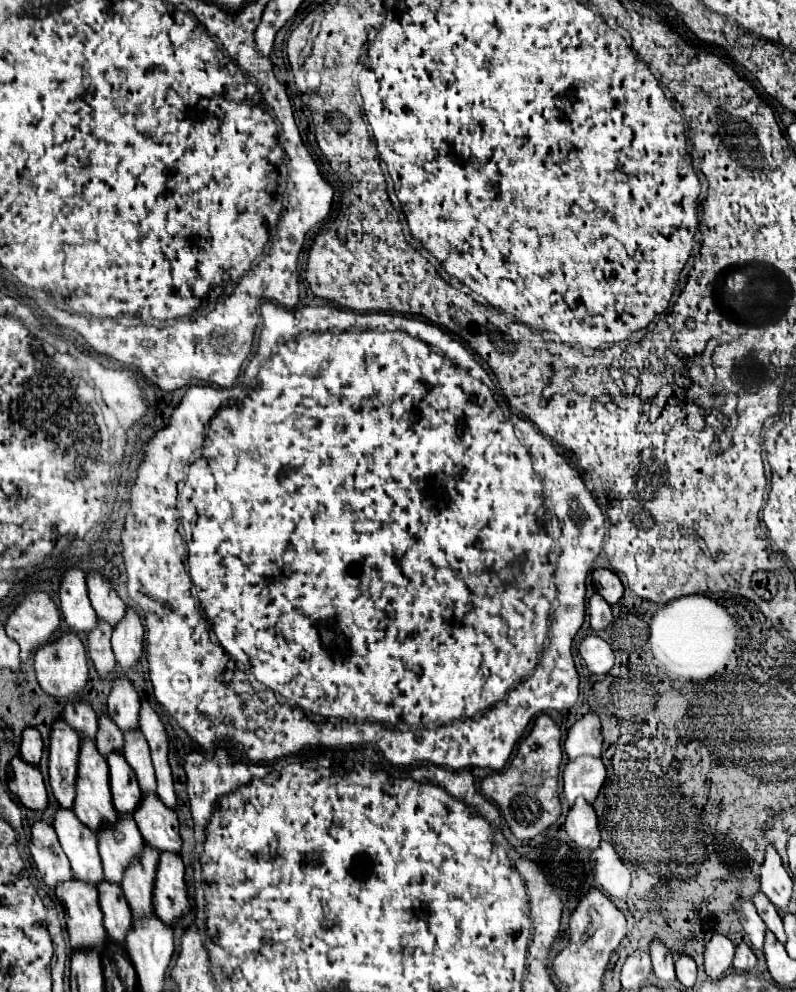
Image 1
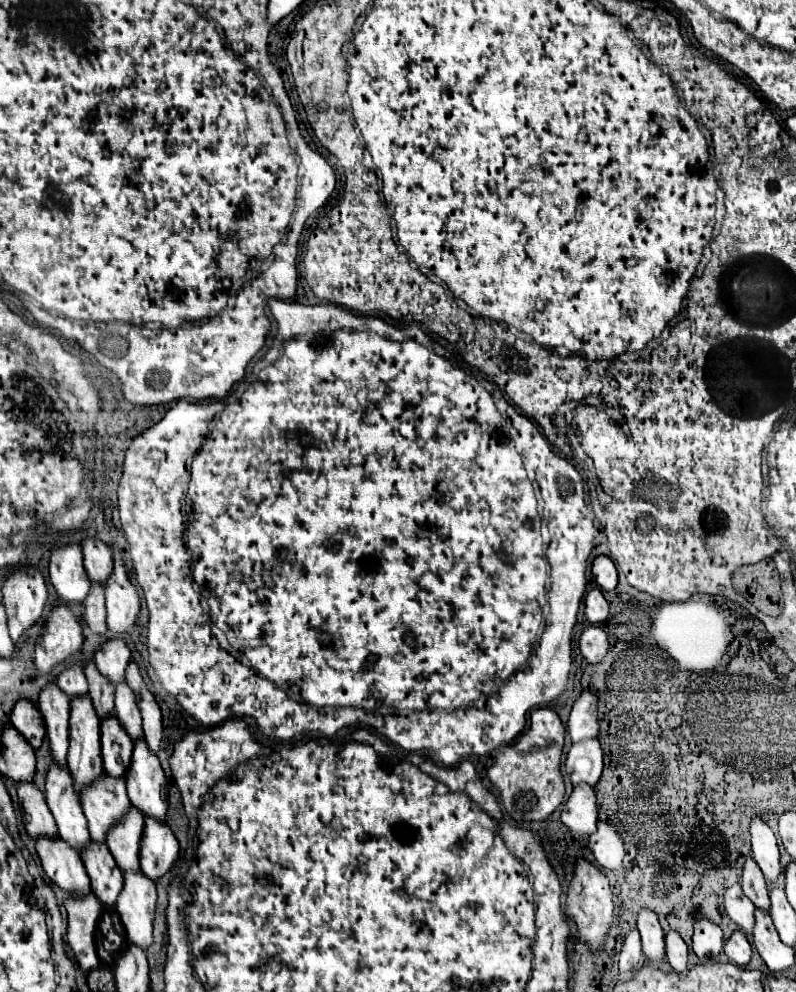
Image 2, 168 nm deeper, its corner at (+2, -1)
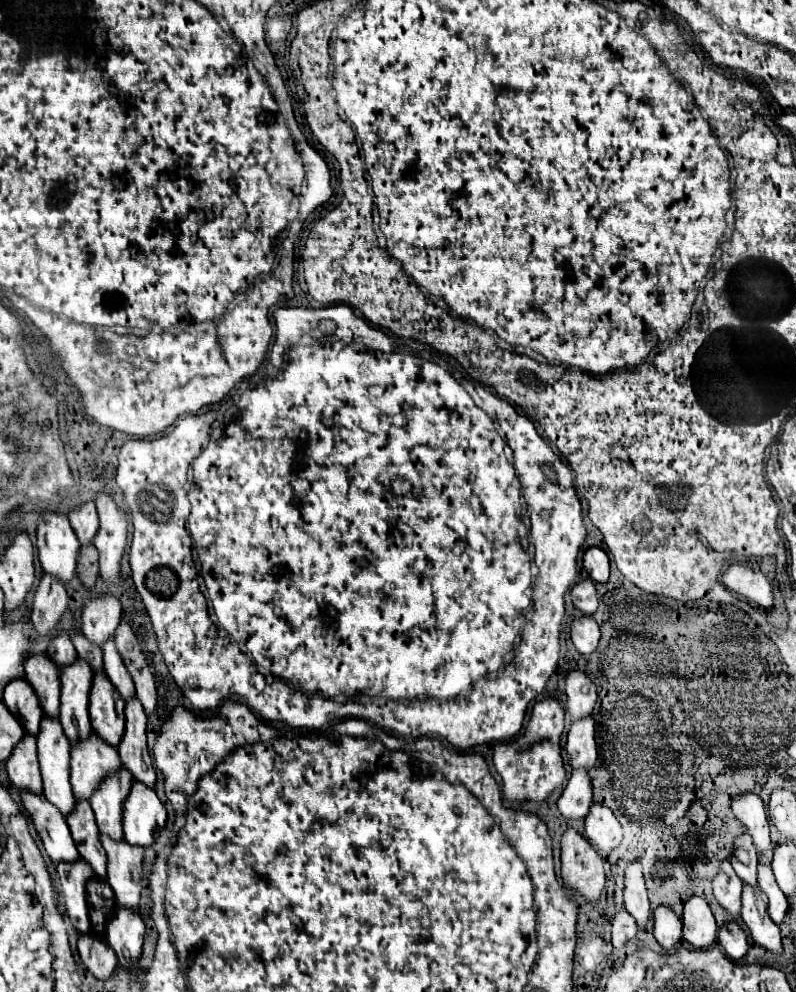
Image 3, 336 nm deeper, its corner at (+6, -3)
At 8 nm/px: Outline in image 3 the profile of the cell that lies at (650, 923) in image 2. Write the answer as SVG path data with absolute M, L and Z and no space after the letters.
M632 863L626 869L626 889L624 889L624 905L626 911L636 919L640 929L646 929L650 921L650 901L646 897L646 887L644 887L644 877L640 863Z

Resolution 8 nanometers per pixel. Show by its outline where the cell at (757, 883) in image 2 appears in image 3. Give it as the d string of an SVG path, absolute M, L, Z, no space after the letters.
M744 833L742 837L736 839L734 845L734 853L730 857L732 867L736 871L736 875L742 879L742 883L756 887L756 869L758 869L758 855L756 849L752 845L752 839L748 833Z

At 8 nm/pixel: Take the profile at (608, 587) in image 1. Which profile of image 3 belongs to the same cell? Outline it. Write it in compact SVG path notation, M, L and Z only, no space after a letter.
M590 547L584 553L584 569L588 571L590 579L596 583L606 583L610 577L610 561L608 555L598 549L598 547Z

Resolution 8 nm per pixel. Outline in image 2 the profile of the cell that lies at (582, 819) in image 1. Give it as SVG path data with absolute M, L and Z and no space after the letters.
M578 783L562 809L562 823L568 825L574 833L590 835L596 829L596 821L598 811L594 789L586 783Z

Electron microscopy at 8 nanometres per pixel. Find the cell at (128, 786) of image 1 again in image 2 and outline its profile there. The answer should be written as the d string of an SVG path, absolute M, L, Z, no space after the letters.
M116 715L104 717L104 721L100 723L104 771L114 775L114 777L124 777L124 773L130 765L132 749L134 749L132 739L124 731L126 729L120 725Z

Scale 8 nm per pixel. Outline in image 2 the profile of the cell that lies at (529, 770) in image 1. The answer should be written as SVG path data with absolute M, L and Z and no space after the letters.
M536 709L530 715L530 729L512 745L498 751L488 777L500 791L504 811L514 821L540 821L564 801L564 777L560 773L560 755L564 747L566 729L552 709Z

